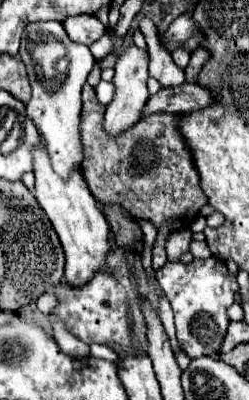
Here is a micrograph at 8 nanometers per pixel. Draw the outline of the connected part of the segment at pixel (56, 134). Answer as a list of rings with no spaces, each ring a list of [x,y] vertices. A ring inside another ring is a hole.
[[[45,21],[45,23],[31,23],[25,33],[23,33],[23,39],[21,39],[21,49],[19,49],[19,55],[23,59],[23,63],[27,65],[27,75],[29,75],[29,83],[31,83],[31,89],[33,89],[33,97],[31,101],[27,103],[27,115],[33,119],[33,123],[37,125],[41,137],[45,139],[45,145],[47,145],[47,151],[49,151],[49,159],[51,159],[51,165],[53,169],[63,177],[63,179],[69,179],[69,175],[73,171],[81,171],[81,165],[83,165],[83,147],[81,147],[81,87],[85,85],[87,81],[87,75],[95,63],[95,57],[91,55],[89,47],[87,45],[77,45],[73,43],[63,25],[57,23],[57,21]],[[35,35],[51,35],[55,37],[57,41],[65,43],[67,47],[67,57],[69,57],[69,71],[67,71],[67,77],[61,81],[59,87],[55,87],[53,91],[49,91],[47,87],[43,87],[35,75],[35,63],[29,55],[29,41],[31,37]]]

